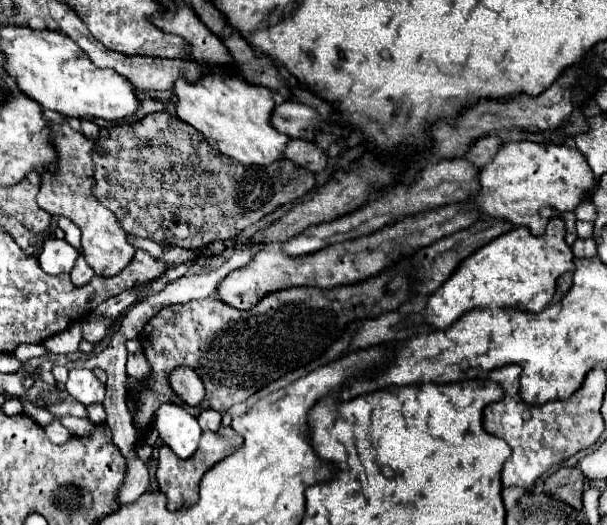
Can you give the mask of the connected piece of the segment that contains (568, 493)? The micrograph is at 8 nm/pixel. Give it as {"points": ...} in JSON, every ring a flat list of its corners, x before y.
{"points":[[577,466,561,468,545,480,545,492,553,494,559,500,565,500,573,508,581,508,583,484,585,484,585,476]]}

